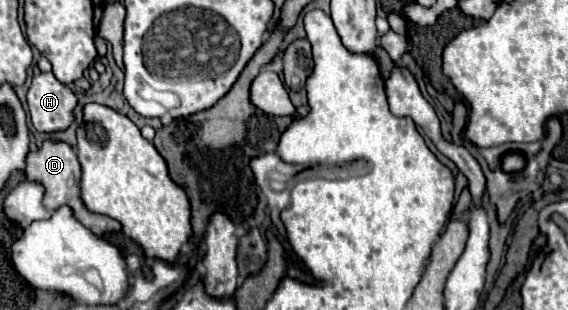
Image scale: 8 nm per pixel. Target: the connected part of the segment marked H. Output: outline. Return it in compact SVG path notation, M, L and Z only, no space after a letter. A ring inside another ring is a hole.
M52 72L36 74L26 98L32 124L38 132L56 132L70 126L76 96Z

